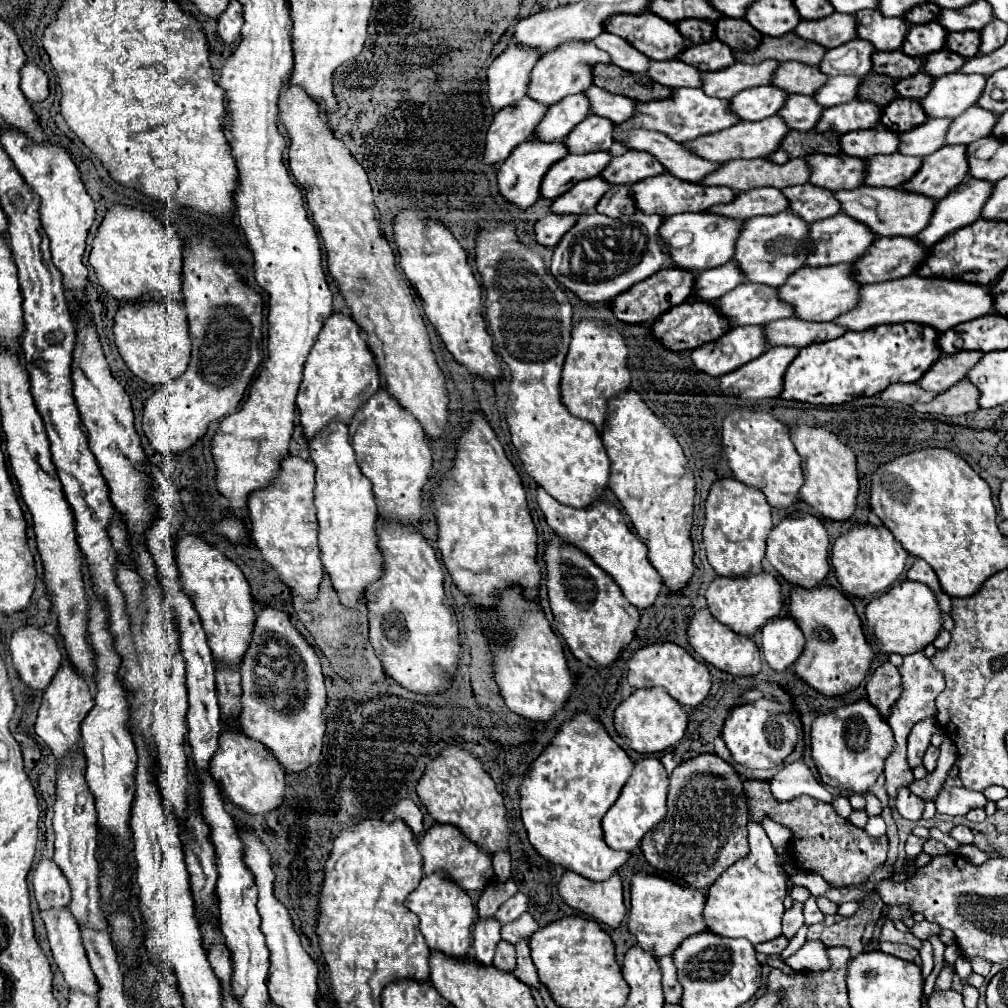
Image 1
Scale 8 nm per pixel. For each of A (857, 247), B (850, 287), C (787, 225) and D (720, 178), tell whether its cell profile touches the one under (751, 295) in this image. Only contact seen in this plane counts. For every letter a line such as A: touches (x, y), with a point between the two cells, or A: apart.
A: apart
B: touches (786, 301)
C: touches (762, 283)
D: apart

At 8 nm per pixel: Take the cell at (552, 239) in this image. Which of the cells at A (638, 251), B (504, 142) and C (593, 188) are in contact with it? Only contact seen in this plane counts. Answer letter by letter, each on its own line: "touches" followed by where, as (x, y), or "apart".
A: touches (567, 231)
B: apart
C: touches (564, 214)

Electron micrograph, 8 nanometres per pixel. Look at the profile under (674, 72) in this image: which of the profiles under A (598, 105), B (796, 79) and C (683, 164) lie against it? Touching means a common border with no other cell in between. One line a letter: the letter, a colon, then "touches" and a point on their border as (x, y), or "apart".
A: apart
B: apart
C: apart

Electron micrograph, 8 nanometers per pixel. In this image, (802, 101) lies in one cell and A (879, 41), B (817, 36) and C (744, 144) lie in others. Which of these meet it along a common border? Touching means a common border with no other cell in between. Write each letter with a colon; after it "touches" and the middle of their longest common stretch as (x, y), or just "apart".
A: apart
B: apart
C: touches (785, 121)

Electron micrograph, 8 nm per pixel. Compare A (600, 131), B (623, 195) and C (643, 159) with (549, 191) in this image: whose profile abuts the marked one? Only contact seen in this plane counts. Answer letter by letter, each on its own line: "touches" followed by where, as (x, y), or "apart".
A: touches (589, 152)
B: apart
C: touches (607, 166)

